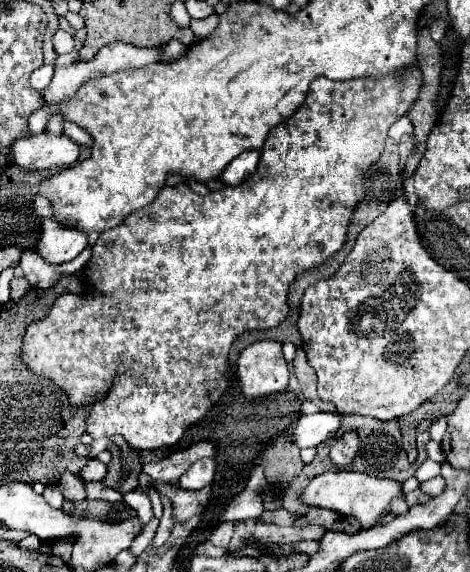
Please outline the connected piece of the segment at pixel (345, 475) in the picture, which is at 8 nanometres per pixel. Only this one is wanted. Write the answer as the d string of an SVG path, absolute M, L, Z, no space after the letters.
M337 470L337 472L325 472L319 474L317 478L311 480L311 484L303 490L301 500L309 506L319 506L319 508L329 508L345 516L355 516L361 524L361 528L371 528L377 518L389 510L389 504L395 498L405 498L403 486L395 480L379 480L379 478L369 478L367 474L359 472L347 472L347 470Z

